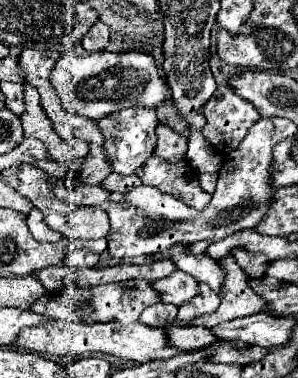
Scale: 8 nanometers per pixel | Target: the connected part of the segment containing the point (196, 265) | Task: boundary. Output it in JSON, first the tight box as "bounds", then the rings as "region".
{"bounds":[155,246,223,294],"region":[[[173,246],[171,250],[163,254],[155,254],[161,258],[171,258],[175,266],[187,274],[191,274],[197,282],[203,282],[215,290],[215,294],[223,294],[223,266],[219,266],[219,260],[209,258],[207,254],[199,256],[187,256],[185,246]]]}

